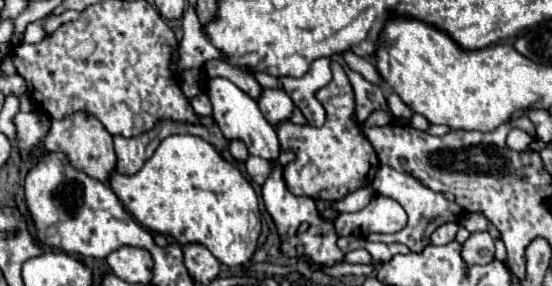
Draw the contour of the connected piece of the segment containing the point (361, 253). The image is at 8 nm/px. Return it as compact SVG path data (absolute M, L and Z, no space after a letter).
M356 249L356 251L350 251L344 255L344 261L346 263L370 263L372 257L366 249Z

